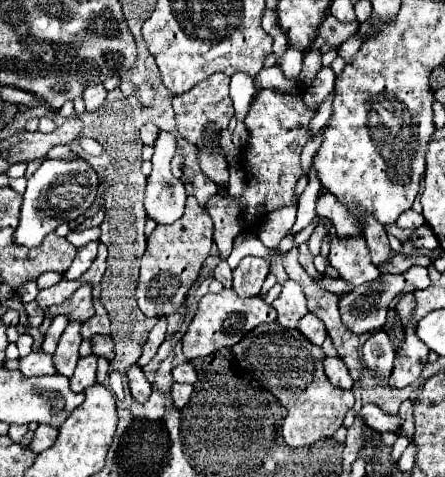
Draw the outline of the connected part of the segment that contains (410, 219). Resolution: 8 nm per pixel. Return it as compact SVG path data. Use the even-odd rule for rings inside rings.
M405 211L405 213L397 219L397 227L401 227L401 229L417 229L417 227L421 227L421 225L425 225L425 219L423 219L423 215L417 213L417 211Z

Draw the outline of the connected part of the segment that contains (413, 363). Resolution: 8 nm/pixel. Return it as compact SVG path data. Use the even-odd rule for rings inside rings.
M407 327L405 343L397 349L397 361L395 361L395 369L391 373L389 385L395 389L403 389L415 383L427 363L427 355L429 355L429 349L421 343L417 333L411 327Z

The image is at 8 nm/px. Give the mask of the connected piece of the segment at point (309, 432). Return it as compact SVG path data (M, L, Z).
M277 321L259 325L233 347L237 363L265 389L269 389L289 411L283 421L283 437L289 447L305 447L319 439L331 437L343 425L345 413L353 407L353 391L337 389L329 383L323 371L325 353L321 347L305 341L297 329L281 329Z

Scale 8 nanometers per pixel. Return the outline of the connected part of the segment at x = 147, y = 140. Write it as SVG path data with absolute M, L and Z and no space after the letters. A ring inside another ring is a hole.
M145 123L141 127L141 139L143 139L145 145L153 145L155 139L157 139L157 135L159 135L159 127L155 123Z

